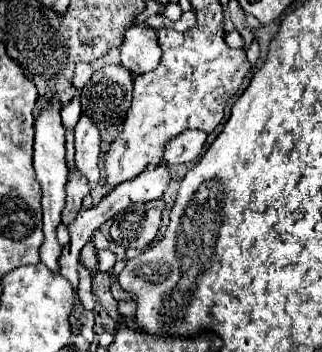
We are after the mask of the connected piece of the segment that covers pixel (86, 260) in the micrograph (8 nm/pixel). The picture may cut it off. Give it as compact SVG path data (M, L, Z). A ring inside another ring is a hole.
M93 238L81 250L81 264L85 264L85 268L89 268L91 276L97 274L97 248L93 244Z

